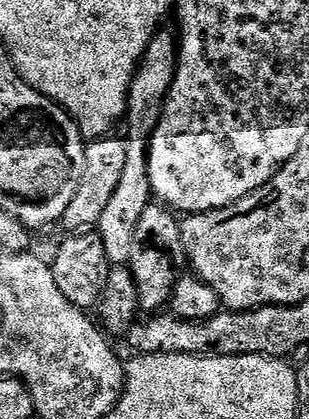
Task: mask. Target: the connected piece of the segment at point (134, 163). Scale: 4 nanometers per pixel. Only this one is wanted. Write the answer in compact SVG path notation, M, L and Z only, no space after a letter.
M174 30L156 31L143 54L143 60L131 79L131 88L127 94L127 114L125 123L131 126L131 139L127 143L127 160L125 170L121 172L121 181L113 193L103 212L97 228L97 234L105 245L105 253L109 257L112 268L127 267L133 257L133 237L137 234L137 225L141 221L141 213L152 203L149 173L147 172L147 152L145 144L150 140L151 133L163 110L163 102L167 100L169 89L175 80L175 66L179 64L177 35Z

